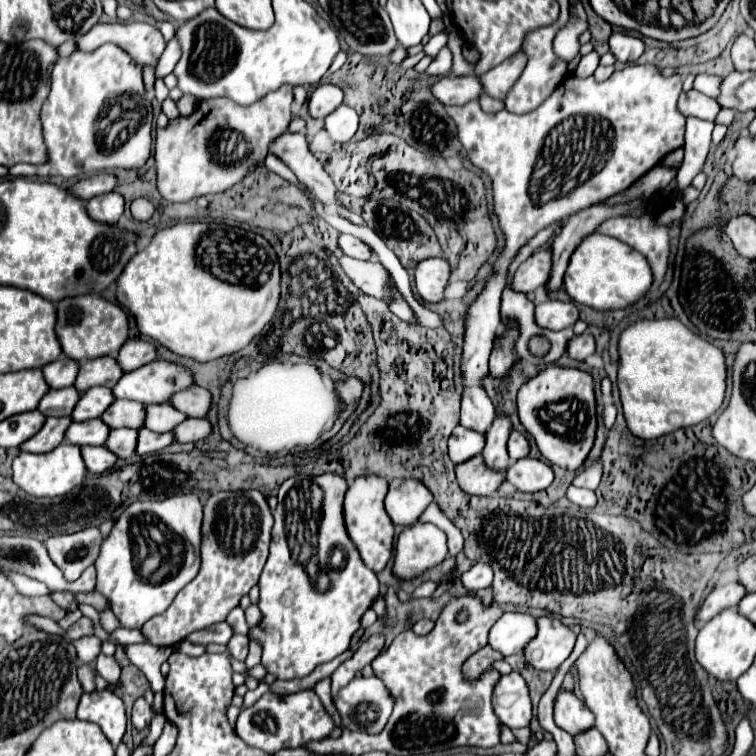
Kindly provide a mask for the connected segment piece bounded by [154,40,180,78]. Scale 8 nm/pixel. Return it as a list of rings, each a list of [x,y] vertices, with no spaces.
[[[170,40],[170,44],[166,46],[164,54],[160,56],[160,60],[156,64],[156,72],[154,72],[156,78],[164,78],[166,74],[170,74],[174,70],[174,66],[176,66],[178,58],[180,58],[180,46],[178,46],[176,40]]]

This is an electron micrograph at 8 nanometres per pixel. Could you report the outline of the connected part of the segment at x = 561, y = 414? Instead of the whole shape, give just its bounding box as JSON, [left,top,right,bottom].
[518,366,596,472]

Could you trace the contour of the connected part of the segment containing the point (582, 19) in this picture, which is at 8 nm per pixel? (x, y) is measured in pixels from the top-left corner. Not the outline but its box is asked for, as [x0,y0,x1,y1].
[554,2,586,62]

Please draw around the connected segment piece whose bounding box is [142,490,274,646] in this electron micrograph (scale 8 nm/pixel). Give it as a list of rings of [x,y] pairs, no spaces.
[[[258,490],[246,492],[216,492],[204,504],[200,572],[178,592],[170,608],[142,626],[142,634],[152,646],[174,646],[190,632],[224,622],[228,612],[238,606],[240,598],[258,582],[268,558],[272,532],[272,512],[266,498]]]

